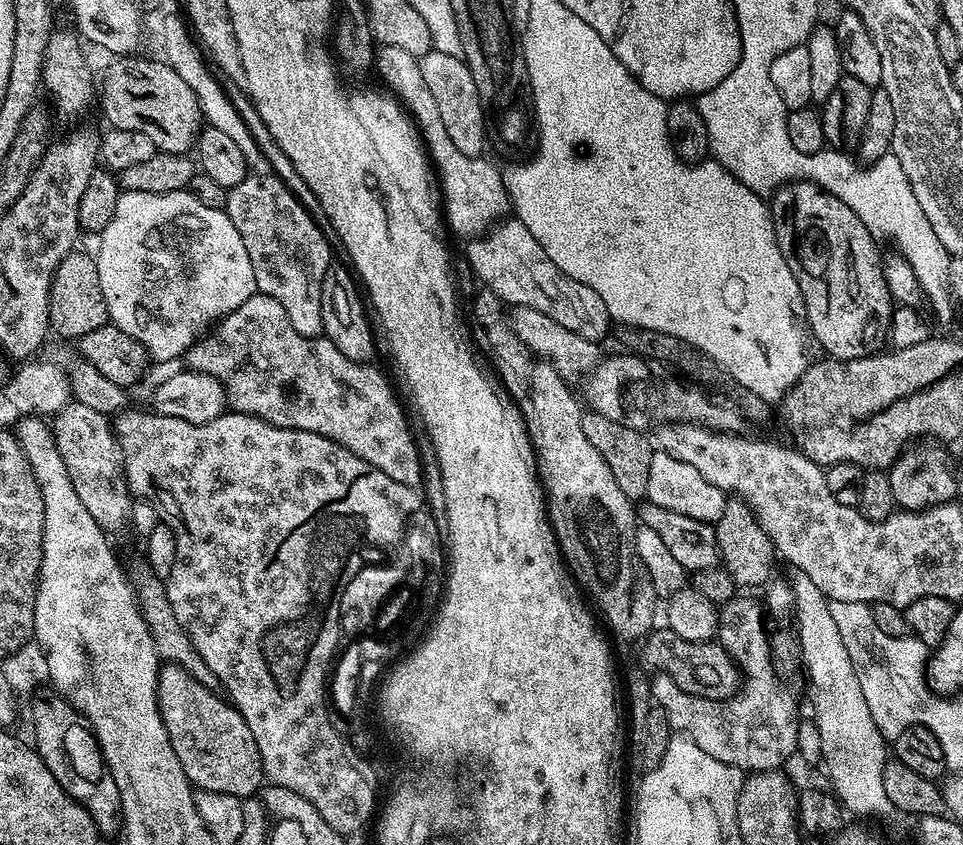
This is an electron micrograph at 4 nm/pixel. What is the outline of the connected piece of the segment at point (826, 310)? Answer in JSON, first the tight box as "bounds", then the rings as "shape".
{"bounds":[770,180,894,360],"shape":[[[794,180],[791,184],[784,184],[776,189],[774,199],[770,207],[776,241],[782,250],[782,258],[786,258],[786,266],[790,266],[800,287],[804,299],[802,312],[811,339],[813,336],[834,360],[857,360],[879,353],[889,335],[894,301],[886,286],[882,252],[876,249],[877,241],[870,230],[866,230],[862,218],[858,218],[858,214],[854,214],[846,202],[838,202],[834,194],[822,190],[809,180]]]}

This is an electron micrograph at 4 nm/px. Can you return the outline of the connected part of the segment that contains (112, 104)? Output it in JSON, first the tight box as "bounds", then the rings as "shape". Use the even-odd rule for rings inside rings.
{"bounds":[98,54,202,152],"shape":[[[129,54],[113,59],[108,73],[104,76],[104,85],[98,88],[98,104],[111,127],[118,130],[138,130],[146,134],[150,142],[162,152],[193,151],[196,138],[202,127],[202,117],[198,98],[186,81],[163,59],[139,60],[139,55]]]}

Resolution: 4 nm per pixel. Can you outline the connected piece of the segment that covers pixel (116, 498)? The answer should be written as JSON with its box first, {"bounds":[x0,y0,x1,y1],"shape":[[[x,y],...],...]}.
{"bounds":[50,402,134,534],"shape":[[[69,402],[60,412],[51,417],[50,427],[52,436],[58,446],[58,454],[62,454],[62,462],[66,462],[66,470],[72,479],[74,490],[78,498],[82,498],[82,506],[98,522],[98,526],[109,534],[120,532],[129,527],[131,521],[131,508],[134,497],[128,491],[128,479],[124,476],[124,459],[116,441],[116,433],[109,417],[98,410],[90,410],[90,406]]]}

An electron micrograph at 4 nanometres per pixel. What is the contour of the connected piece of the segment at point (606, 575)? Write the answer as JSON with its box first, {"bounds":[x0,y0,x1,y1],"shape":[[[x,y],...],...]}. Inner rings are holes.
{"bounds":[526,363,658,642],"shape":[[[533,363],[530,390],[526,400],[526,404],[532,407],[527,439],[534,453],[538,480],[546,497],[548,520],[552,523],[552,532],[556,535],[561,557],[571,579],[587,595],[588,592],[592,595],[593,602],[600,607],[600,612],[604,615],[605,622],[612,627],[614,635],[621,636],[624,640],[640,642],[653,631],[657,623],[655,620],[658,597],[650,574],[646,574],[646,566],[642,566],[638,558],[638,516],[634,511],[633,501],[628,500],[626,494],[622,494],[622,489],[618,487],[618,482],[614,482],[614,474],[610,474],[610,466],[606,466],[602,454],[598,454],[598,450],[594,450],[594,446],[586,439],[586,434],[582,434],[582,404],[576,401],[571,387],[573,388],[573,385],[565,376],[558,374],[553,364]]]}

